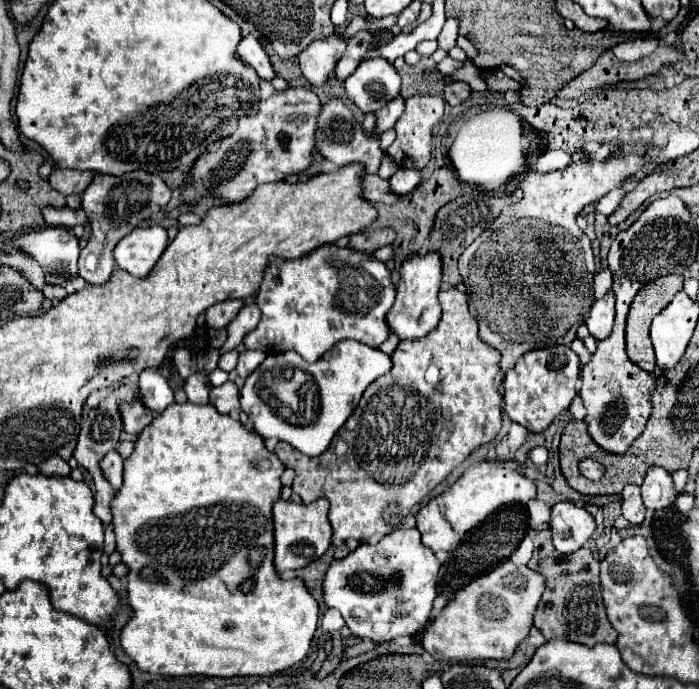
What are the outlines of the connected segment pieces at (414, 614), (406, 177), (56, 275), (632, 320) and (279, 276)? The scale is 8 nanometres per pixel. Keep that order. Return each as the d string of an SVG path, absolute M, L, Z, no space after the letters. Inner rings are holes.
M395 529L393 533L385 535L377 545L363 543L345 559L331 563L323 583L325 603L327 607L341 611L351 633L361 639L385 643L397 635L415 635L427 625L431 617L433 599L437 595L439 567L441 563L437 561L433 551L421 543L421 533L417 529Z
M399 167L399 171L389 179L391 183L391 191L397 195L406 195L411 193L421 181L421 171L409 171Z
M43 227L39 231L29 231L11 239L3 241L3 253L11 251L23 251L33 261L37 261L43 269L43 277L47 285L59 285L65 287L69 281L77 277L77 259L79 259L79 241L77 237L63 227Z
M667 275L667 277L659 277L651 283L645 285L645 291L639 291L637 297L633 299L631 303L631 311L629 311L629 317L627 317L627 355L629 359L639 365L641 369L653 373L655 371L655 351L653 351L653 345L651 345L651 337L649 337L649 327L651 327L651 321L653 317L663 311L669 301L683 289L683 277L681 275Z
M331 243L291 261L271 257L257 293L261 321L245 335L243 345L265 353L293 349L309 363L315 363L325 351L345 339L379 347L389 337L385 315L393 301L391 271L371 253Z

